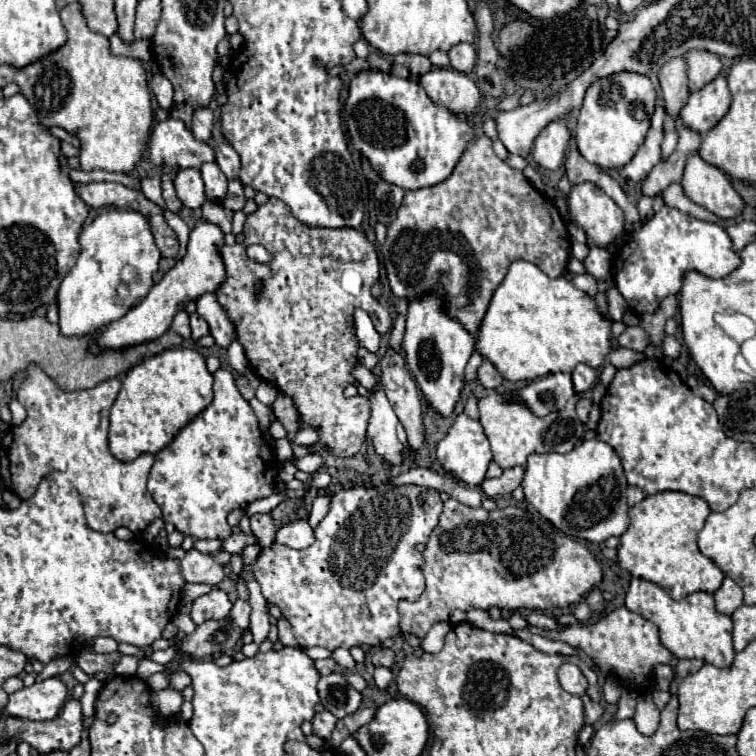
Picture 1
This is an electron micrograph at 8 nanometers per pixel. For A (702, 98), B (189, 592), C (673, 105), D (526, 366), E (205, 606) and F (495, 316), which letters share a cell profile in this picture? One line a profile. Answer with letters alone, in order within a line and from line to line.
A
B
C
D F
E

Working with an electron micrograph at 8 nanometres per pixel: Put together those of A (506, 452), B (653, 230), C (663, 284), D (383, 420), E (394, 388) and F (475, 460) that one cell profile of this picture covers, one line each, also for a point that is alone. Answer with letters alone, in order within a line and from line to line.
A
B C
D
E
F

